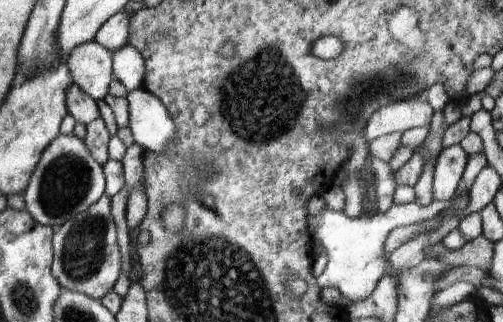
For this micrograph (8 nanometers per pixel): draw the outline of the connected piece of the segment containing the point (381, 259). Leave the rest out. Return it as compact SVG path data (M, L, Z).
M484 153L469 156L469 160L464 168L462 178L450 200L442 202L434 200L432 204L421 205L416 202L405 205L392 205L388 212L364 216L364 218L348 218L345 212L334 212L333 210L324 210L318 216L306 216L306 226L315 243L320 243L328 256L328 264L320 276L316 277L316 282L320 288L334 287L352 304L368 298L374 290L376 284L380 282L382 276L390 272L391 266L386 256L384 256L384 244L388 234L394 228L410 226L428 219L433 219L437 214L444 212L456 196L468 194L474 179L484 167L487 166L487 160Z

